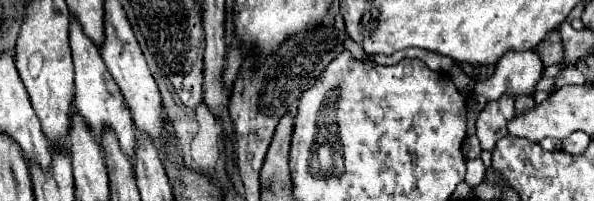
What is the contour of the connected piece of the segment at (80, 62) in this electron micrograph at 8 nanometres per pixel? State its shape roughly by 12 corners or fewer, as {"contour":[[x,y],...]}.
{"contour":[[75,18],[75,104],[97,140],[113,128],[135,158],[135,126],[99,46]]}

